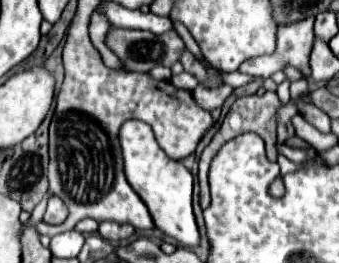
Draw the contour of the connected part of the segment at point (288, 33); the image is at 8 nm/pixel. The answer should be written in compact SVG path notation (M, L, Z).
M314 17L294 25L282 25L278 29L276 49L270 55L262 55L258 61L250 59L240 65L242 73L270 77L282 71L286 65L296 67L306 79L310 77L310 51L314 45Z

